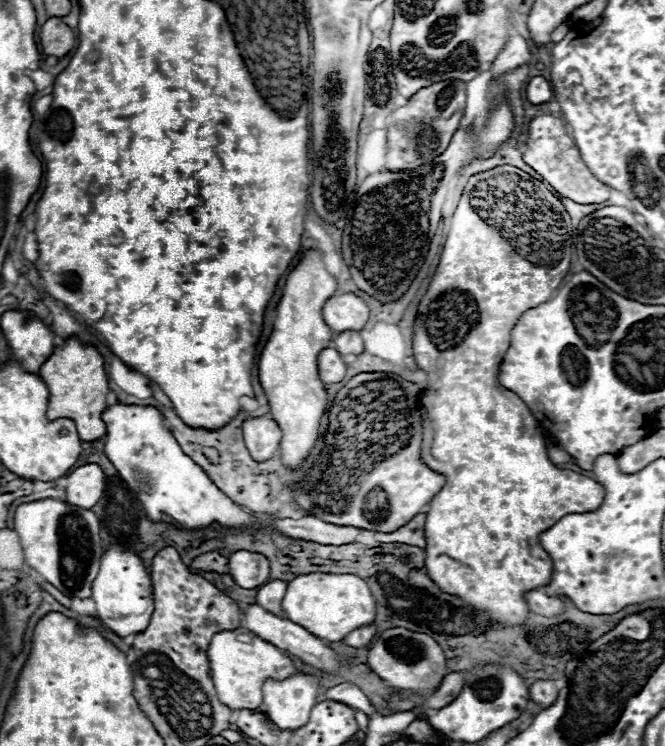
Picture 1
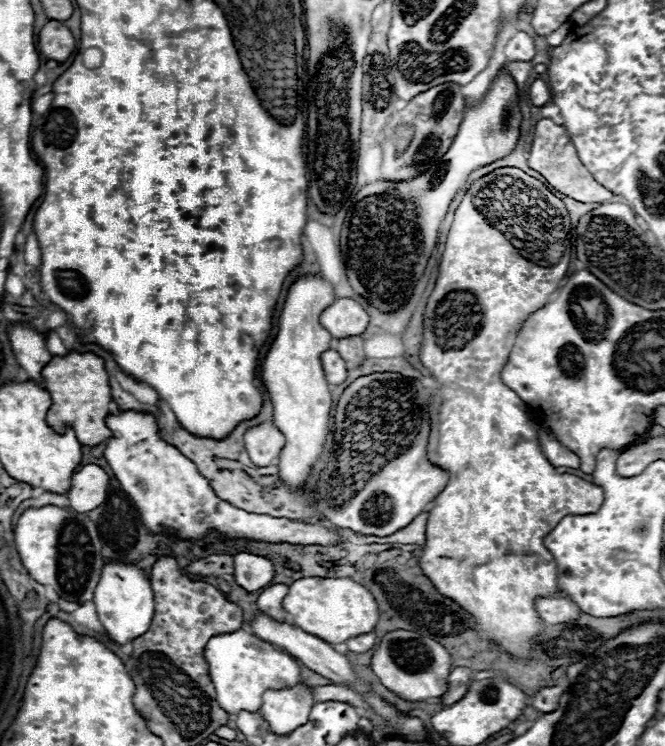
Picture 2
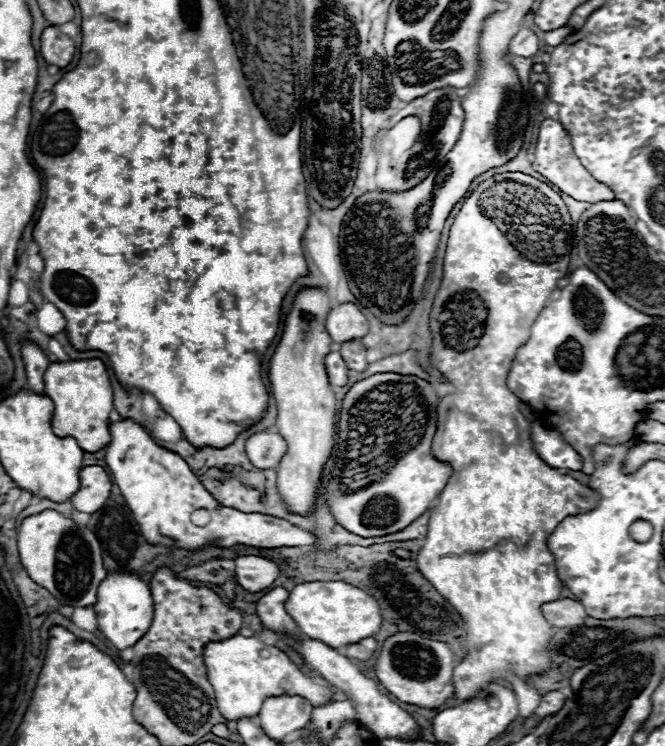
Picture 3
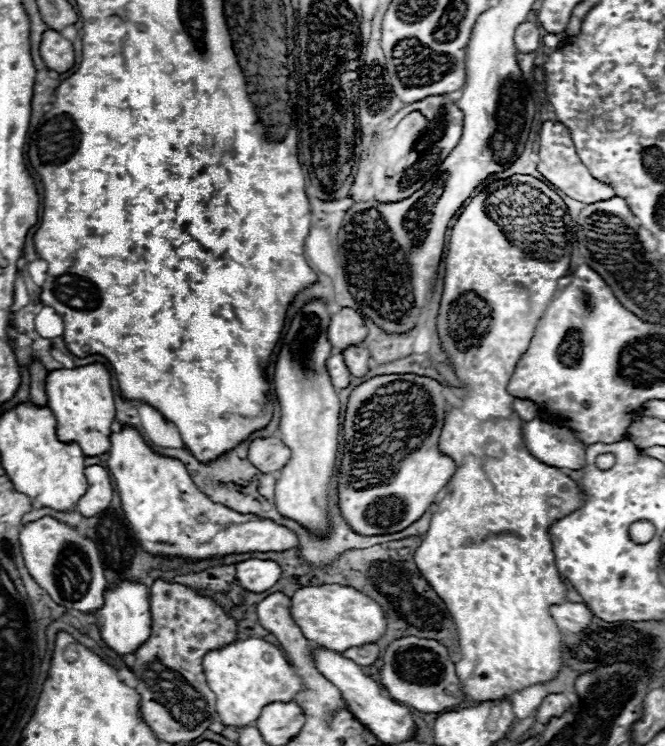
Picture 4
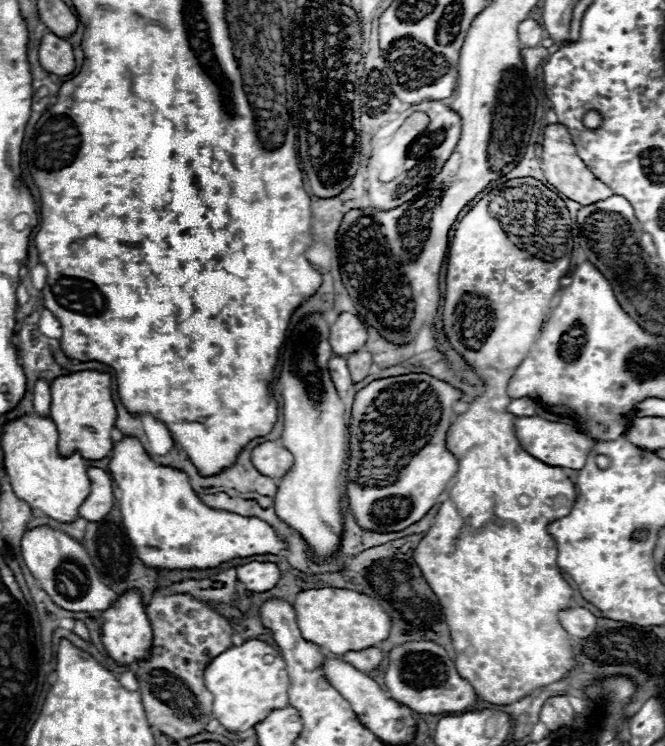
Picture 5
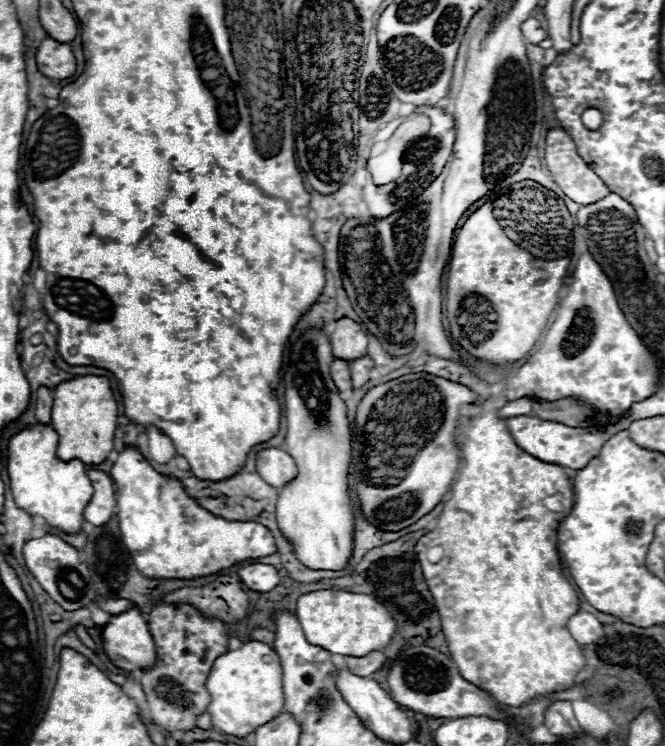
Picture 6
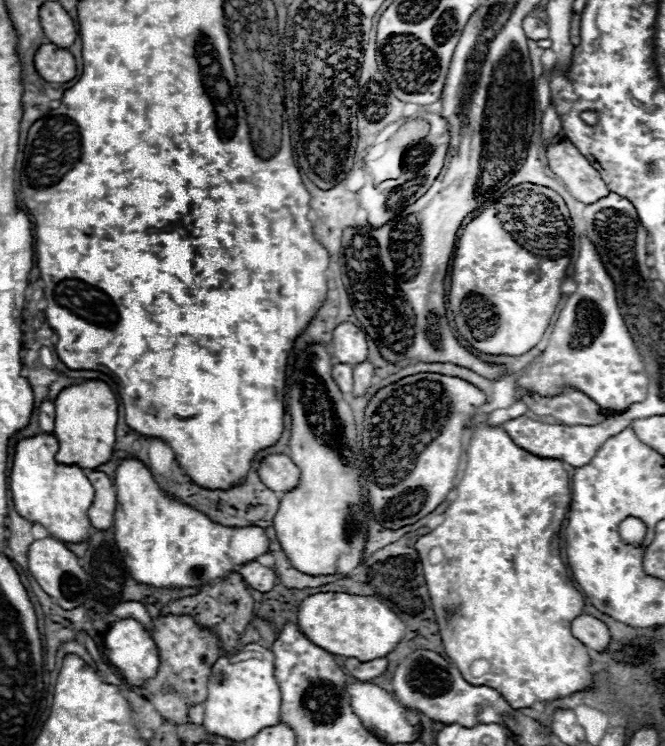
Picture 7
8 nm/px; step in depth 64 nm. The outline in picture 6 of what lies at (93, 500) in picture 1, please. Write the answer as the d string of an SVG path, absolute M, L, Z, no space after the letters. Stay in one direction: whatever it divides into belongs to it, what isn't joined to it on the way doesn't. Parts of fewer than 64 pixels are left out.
M88 470L88 478L92 482L94 494L84 510L84 520L94 526L102 526L114 516L114 506L116 506L114 482L110 474L100 470Z

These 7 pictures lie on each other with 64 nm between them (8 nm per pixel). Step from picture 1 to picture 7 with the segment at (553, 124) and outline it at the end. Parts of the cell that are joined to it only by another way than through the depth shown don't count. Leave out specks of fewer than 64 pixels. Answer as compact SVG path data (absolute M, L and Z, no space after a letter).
M554 138L546 152L550 170L564 182L572 196L584 204L592 204L608 196L608 188L602 182L598 170L592 168L586 156L568 138Z

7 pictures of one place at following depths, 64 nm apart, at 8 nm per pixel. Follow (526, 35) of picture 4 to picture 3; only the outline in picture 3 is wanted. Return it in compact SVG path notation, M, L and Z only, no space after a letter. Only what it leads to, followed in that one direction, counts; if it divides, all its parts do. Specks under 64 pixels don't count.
M520 28L518 34L510 40L510 54L512 56L534 56L538 52L538 36L530 28Z

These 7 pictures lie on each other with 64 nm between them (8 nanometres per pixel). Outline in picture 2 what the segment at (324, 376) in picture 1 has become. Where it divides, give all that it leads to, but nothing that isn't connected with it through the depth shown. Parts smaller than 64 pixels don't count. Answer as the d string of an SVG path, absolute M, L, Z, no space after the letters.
M326 350L322 354L322 368L324 368L324 376L328 380L328 384L338 386L346 380L346 362L340 358L340 354L336 350Z

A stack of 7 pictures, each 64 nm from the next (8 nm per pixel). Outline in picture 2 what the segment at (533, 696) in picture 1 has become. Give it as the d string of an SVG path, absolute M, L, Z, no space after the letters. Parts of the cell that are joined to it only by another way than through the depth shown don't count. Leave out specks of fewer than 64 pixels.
M560 686L540 688L540 690L534 694L534 708L540 710L542 714L554 712L554 708L558 708L560 696L562 696L562 688L560 688Z

